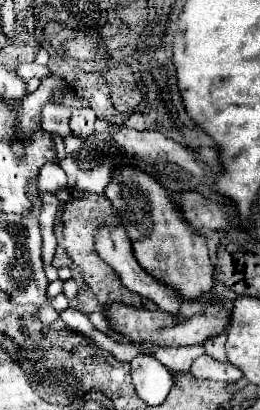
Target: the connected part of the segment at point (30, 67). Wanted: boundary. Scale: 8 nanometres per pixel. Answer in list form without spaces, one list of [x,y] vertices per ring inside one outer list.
[[[18,63],[16,65],[16,75],[22,79],[22,81],[30,81],[32,77],[44,77],[44,75],[48,75],[48,67],[40,67],[40,65],[36,65],[36,63]]]

